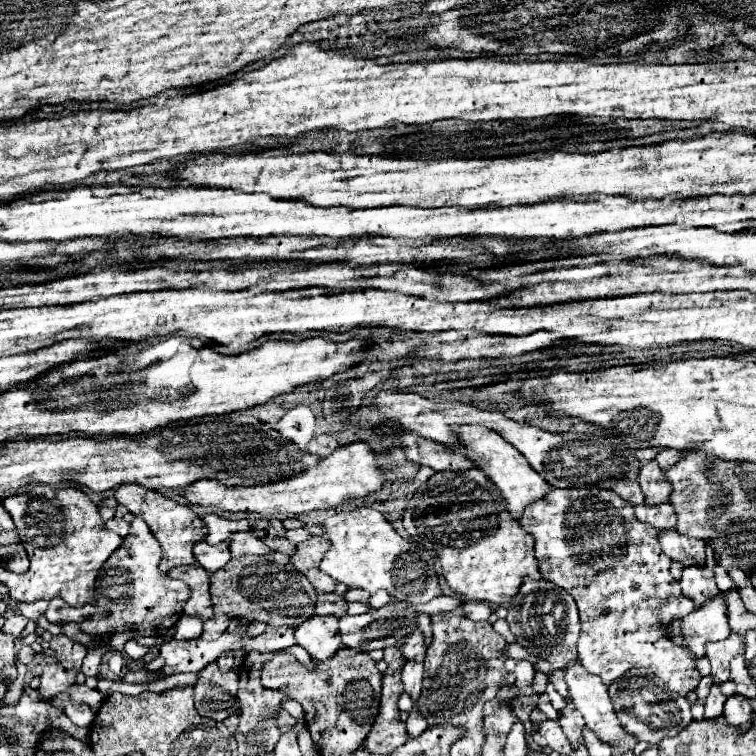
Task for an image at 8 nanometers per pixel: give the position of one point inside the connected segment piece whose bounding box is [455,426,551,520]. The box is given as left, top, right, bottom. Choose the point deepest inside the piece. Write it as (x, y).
(509, 471)

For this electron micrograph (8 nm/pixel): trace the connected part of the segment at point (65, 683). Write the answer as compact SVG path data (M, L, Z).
M63 634L53 636L49 648L55 656L49 664L45 664L45 672L41 676L39 694L43 700L53 700L71 684L75 684L75 676L81 672L83 658L87 654L87 648L83 644L73 642Z

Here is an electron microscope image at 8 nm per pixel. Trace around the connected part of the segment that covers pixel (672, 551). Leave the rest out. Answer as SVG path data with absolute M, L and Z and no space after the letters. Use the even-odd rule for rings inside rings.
M663 530L663 532L659 532L659 542L661 542L663 552L671 560L681 562L683 566L705 564L705 542L703 540L685 538L675 530Z

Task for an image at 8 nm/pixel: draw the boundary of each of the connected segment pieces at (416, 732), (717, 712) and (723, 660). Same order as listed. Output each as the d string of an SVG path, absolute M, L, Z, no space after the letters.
M413 708L411 712L409 712L409 718L407 718L407 734L409 734L409 738L417 738L417 736L421 736L427 728L429 728L429 724L425 722L425 718L421 716L421 712L417 710L417 708Z
M713 684L711 692L709 692L707 700L705 700L705 718L707 720L721 718L723 716L723 704L725 704L725 700L727 700L727 696L723 696L721 690L719 690L719 686Z
M731 634L729 638L725 638L721 642L709 642L705 648L707 648L705 656L711 662L711 676L717 682L729 680L729 660L735 658L737 654L745 652L745 646L743 646L739 634Z

